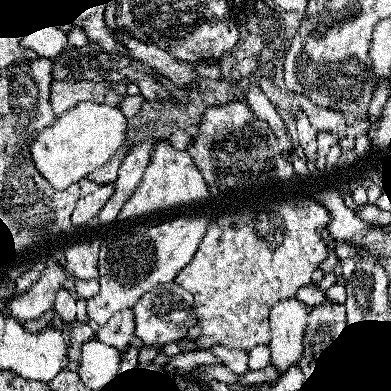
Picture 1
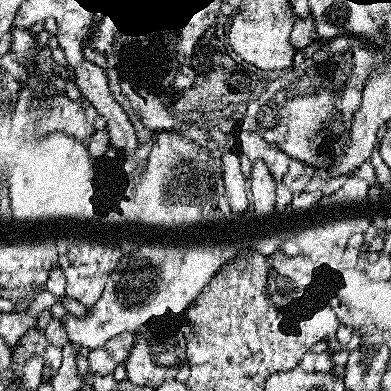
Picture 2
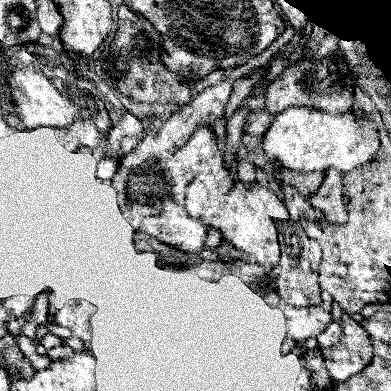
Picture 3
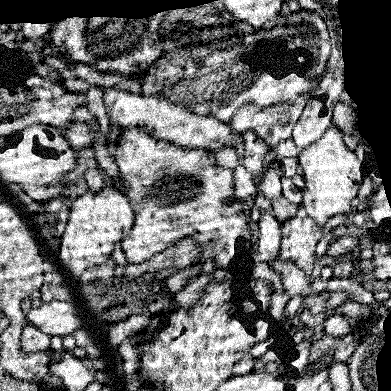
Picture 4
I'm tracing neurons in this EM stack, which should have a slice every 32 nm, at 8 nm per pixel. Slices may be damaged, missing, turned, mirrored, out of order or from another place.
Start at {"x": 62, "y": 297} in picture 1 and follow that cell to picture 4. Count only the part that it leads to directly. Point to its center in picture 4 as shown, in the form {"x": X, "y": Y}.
{"x": 34, "y": 341}

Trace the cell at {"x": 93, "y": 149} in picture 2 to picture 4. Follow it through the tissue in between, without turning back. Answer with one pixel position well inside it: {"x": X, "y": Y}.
{"x": 79, "y": 136}

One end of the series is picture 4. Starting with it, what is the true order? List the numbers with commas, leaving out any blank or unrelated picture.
4, 3, 2, 1

